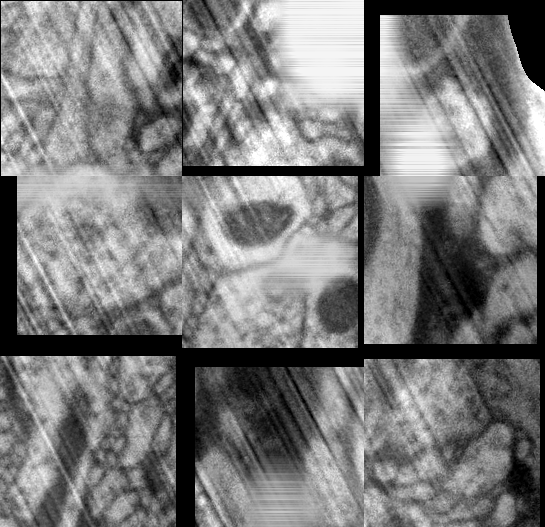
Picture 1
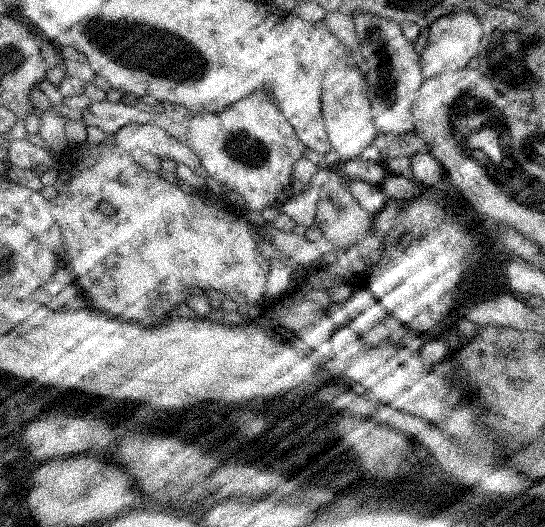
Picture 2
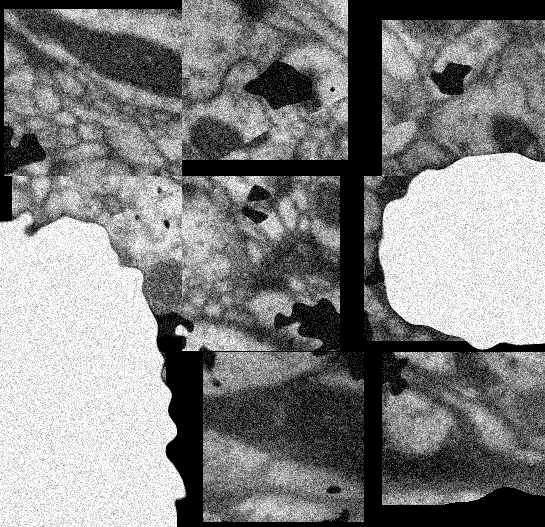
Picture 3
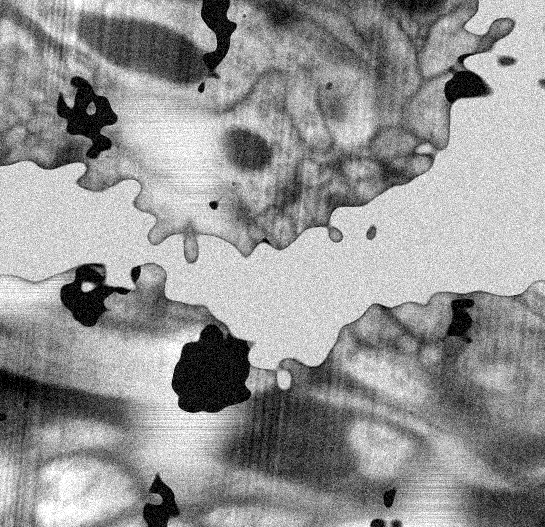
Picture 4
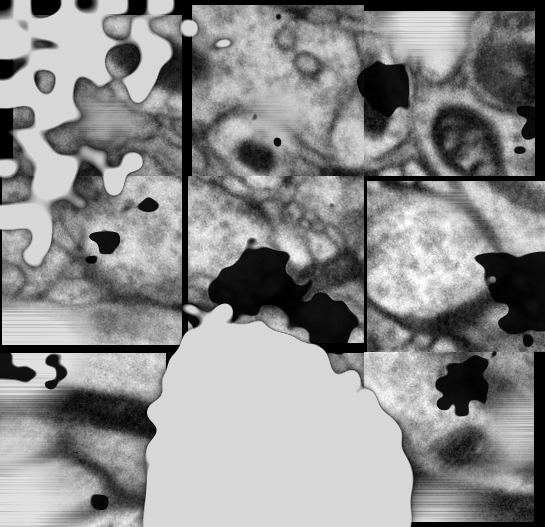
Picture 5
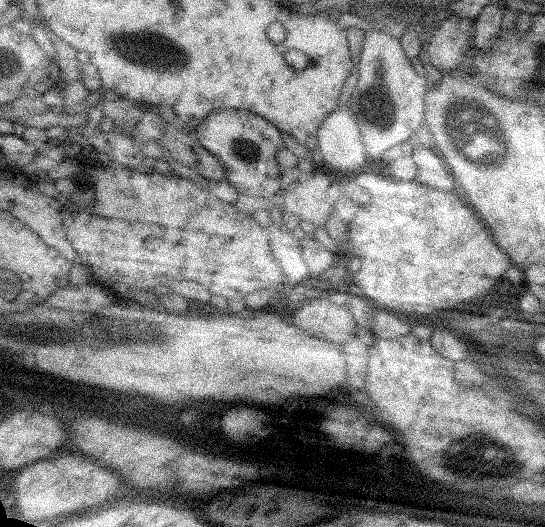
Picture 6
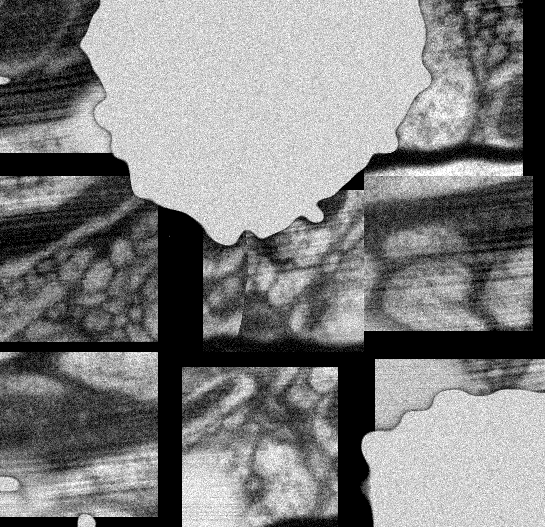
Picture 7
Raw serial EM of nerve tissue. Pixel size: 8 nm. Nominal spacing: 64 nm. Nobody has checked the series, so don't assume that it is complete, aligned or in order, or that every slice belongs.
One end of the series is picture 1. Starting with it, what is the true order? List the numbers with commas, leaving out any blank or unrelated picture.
1, 7, 3, 4, 2, 5, 6

